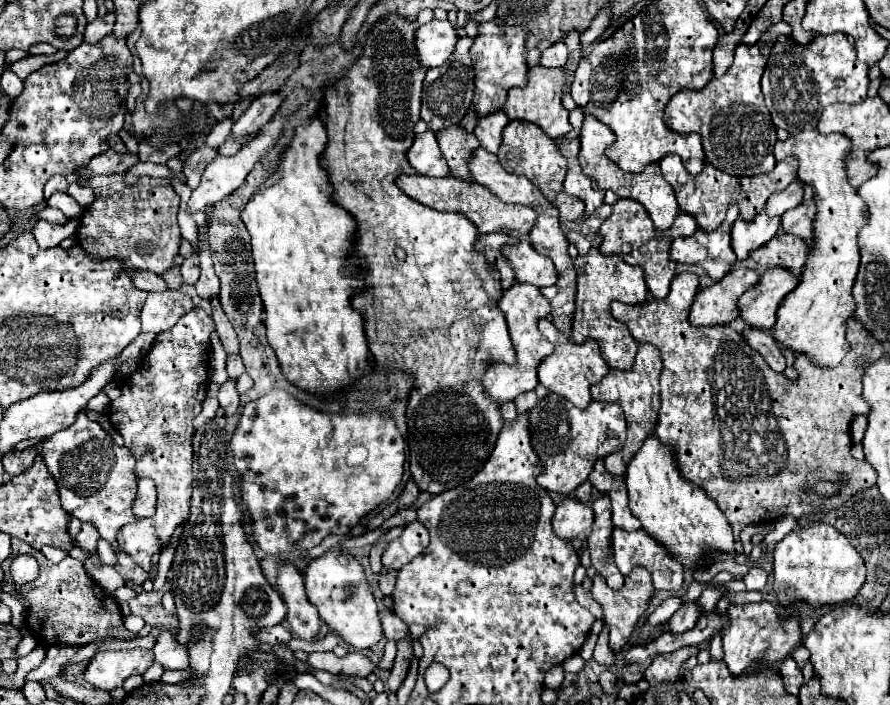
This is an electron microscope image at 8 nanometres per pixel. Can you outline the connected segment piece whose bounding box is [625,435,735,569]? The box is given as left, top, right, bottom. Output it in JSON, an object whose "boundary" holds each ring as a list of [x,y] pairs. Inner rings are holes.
{"boundary":[[[651,435],[631,459],[625,475],[631,513],[641,521],[643,529],[653,535],[653,539],[661,543],[685,569],[705,569],[705,557],[715,551],[735,555],[733,531],[727,517],[719,511],[717,503],[705,495],[705,491],[695,487],[695,483],[687,483],[679,475],[675,457],[669,453],[671,449],[663,447],[659,439]]]}

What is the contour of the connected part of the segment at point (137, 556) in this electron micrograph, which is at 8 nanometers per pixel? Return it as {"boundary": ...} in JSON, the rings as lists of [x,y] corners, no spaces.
{"boundary":[[[137,519],[123,527],[117,535],[117,547],[125,551],[139,567],[147,573],[151,571],[151,557],[159,549],[159,539],[155,535],[155,527],[151,519]]]}

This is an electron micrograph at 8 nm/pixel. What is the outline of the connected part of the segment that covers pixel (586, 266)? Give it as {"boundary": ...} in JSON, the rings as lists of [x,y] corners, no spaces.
{"boundary":[[[591,249],[581,259],[575,259],[575,271],[577,271],[577,299],[575,299],[575,317],[573,317],[573,331],[571,341],[581,345],[587,339],[595,339],[601,347],[601,355],[607,361],[609,367],[619,371],[629,371],[635,361],[637,343],[631,339],[631,333],[619,323],[617,319],[611,319],[609,303],[621,301],[629,305],[641,305],[647,301],[647,287],[643,279],[641,267],[631,267],[623,263],[621,257],[605,257],[599,253],[599,249]]]}

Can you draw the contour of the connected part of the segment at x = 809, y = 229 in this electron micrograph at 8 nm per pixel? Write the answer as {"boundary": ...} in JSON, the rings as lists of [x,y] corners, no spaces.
{"boundary":[[[815,201],[801,203],[799,207],[783,213],[781,227],[783,227],[785,233],[797,235],[797,237],[809,241],[811,235],[813,235],[813,217],[815,217],[815,213],[817,213]]]}

